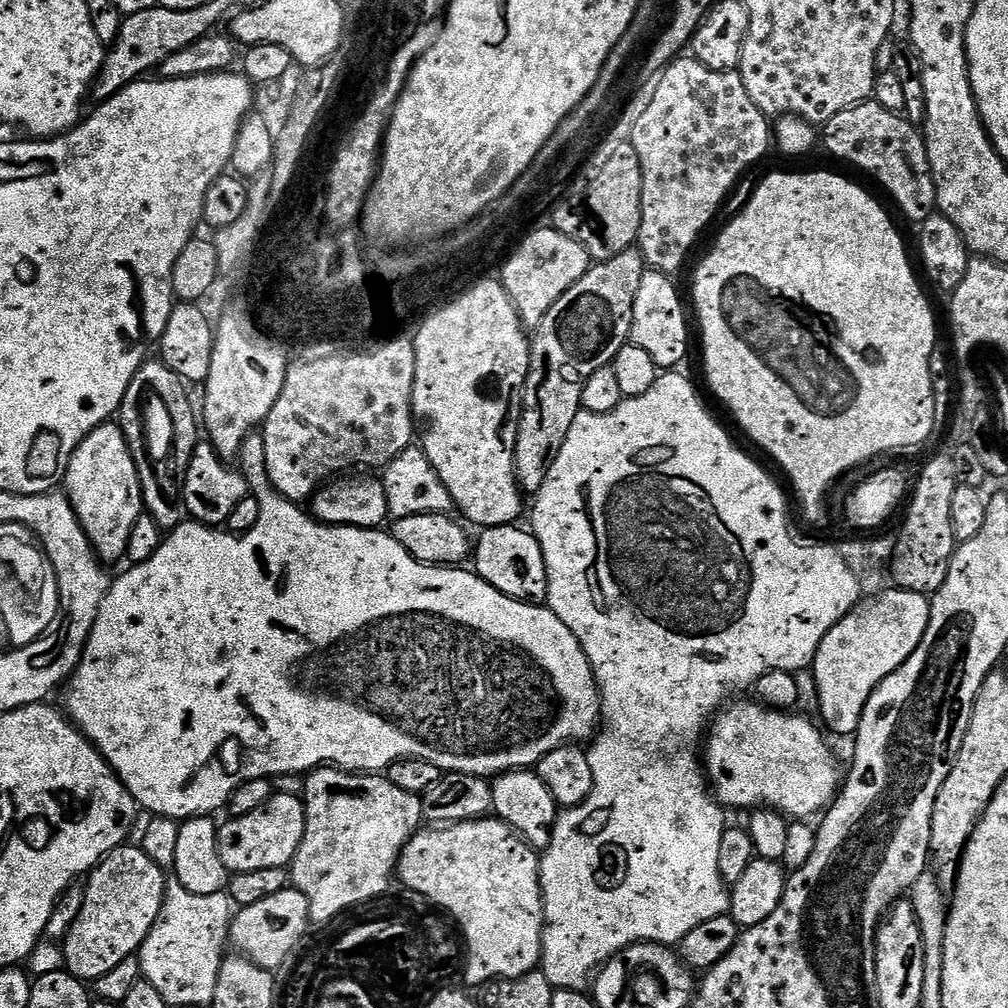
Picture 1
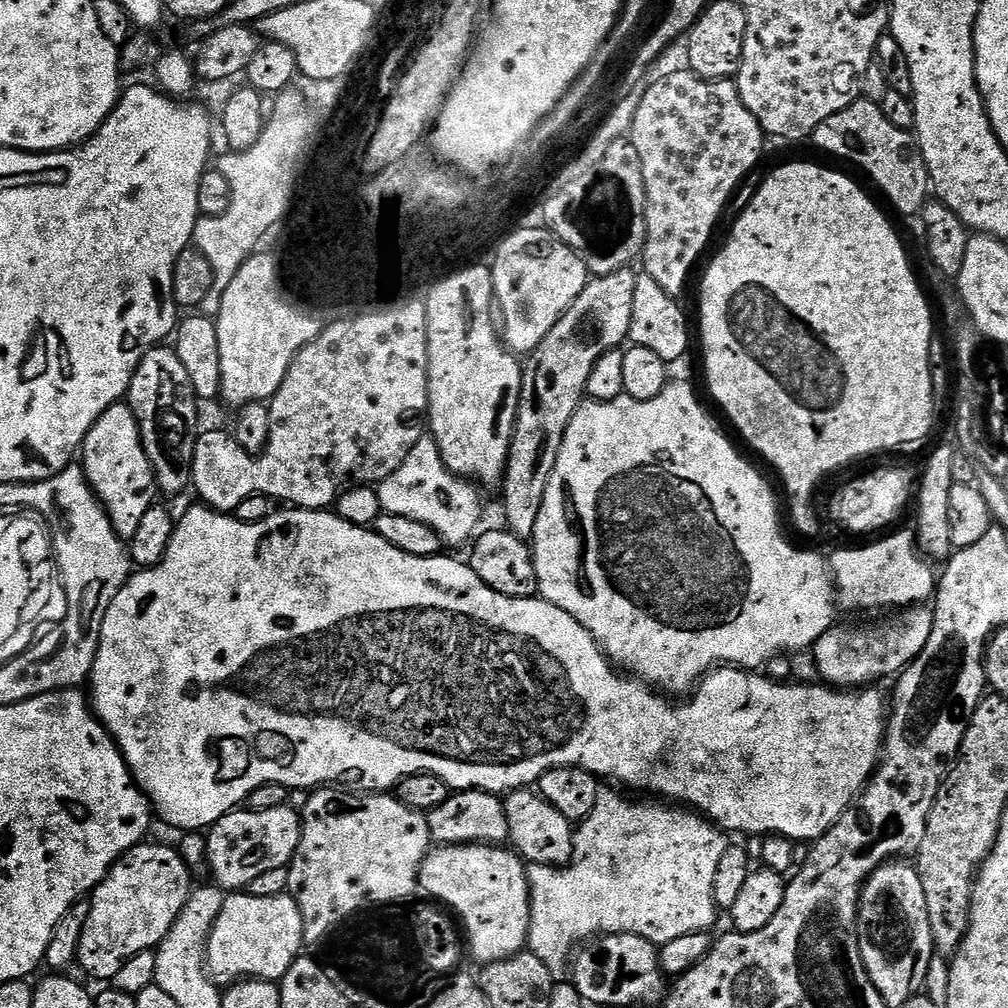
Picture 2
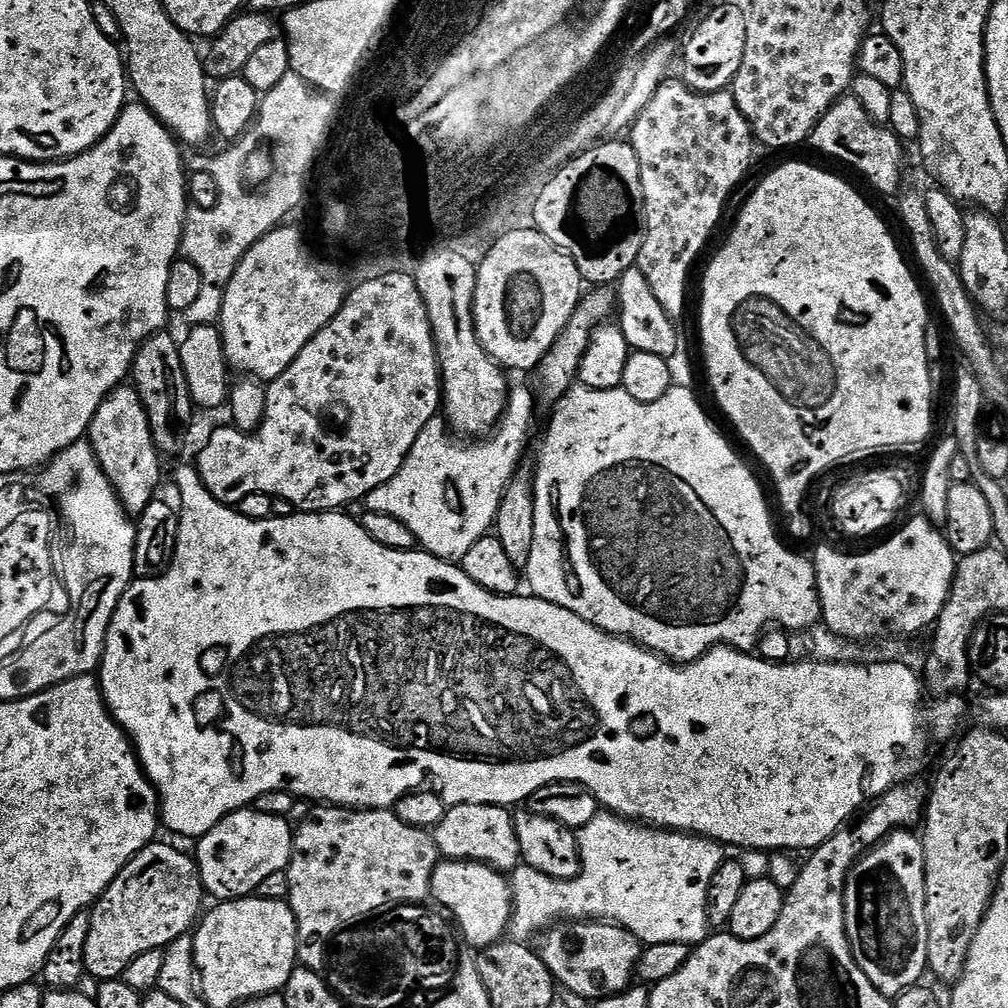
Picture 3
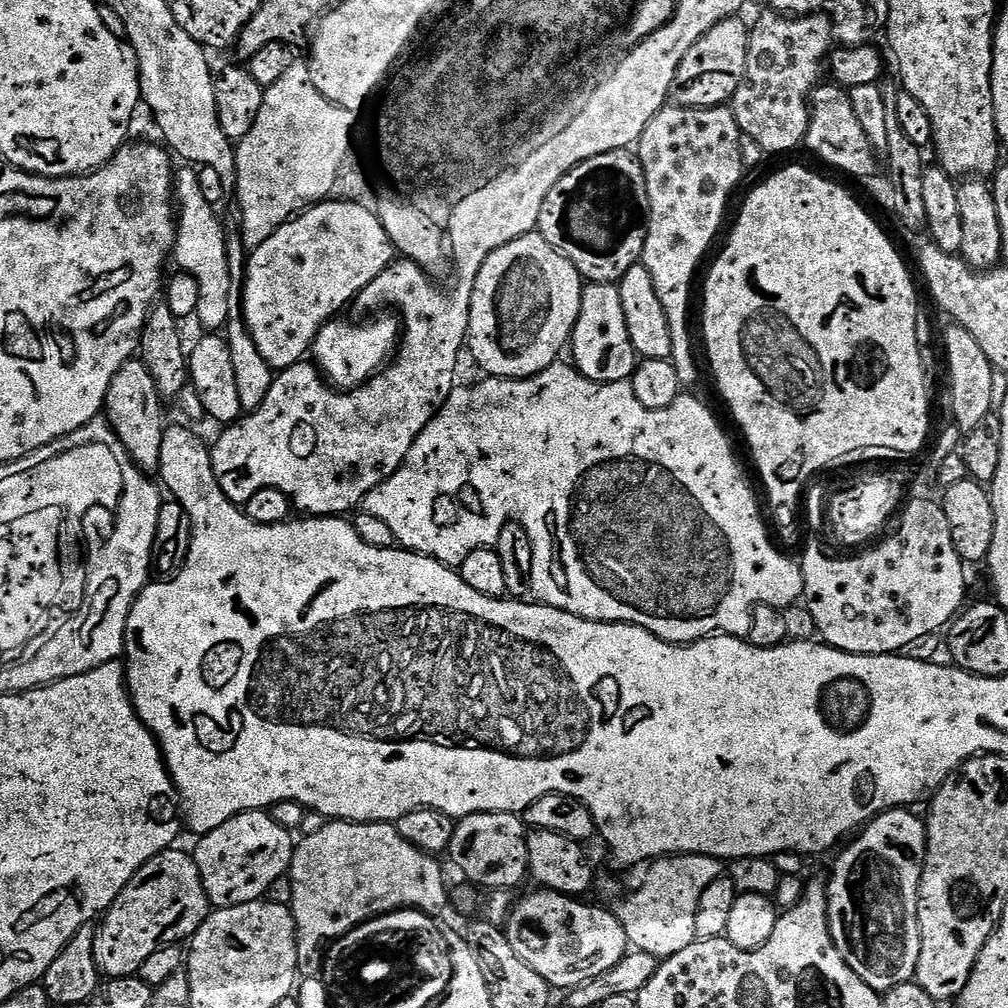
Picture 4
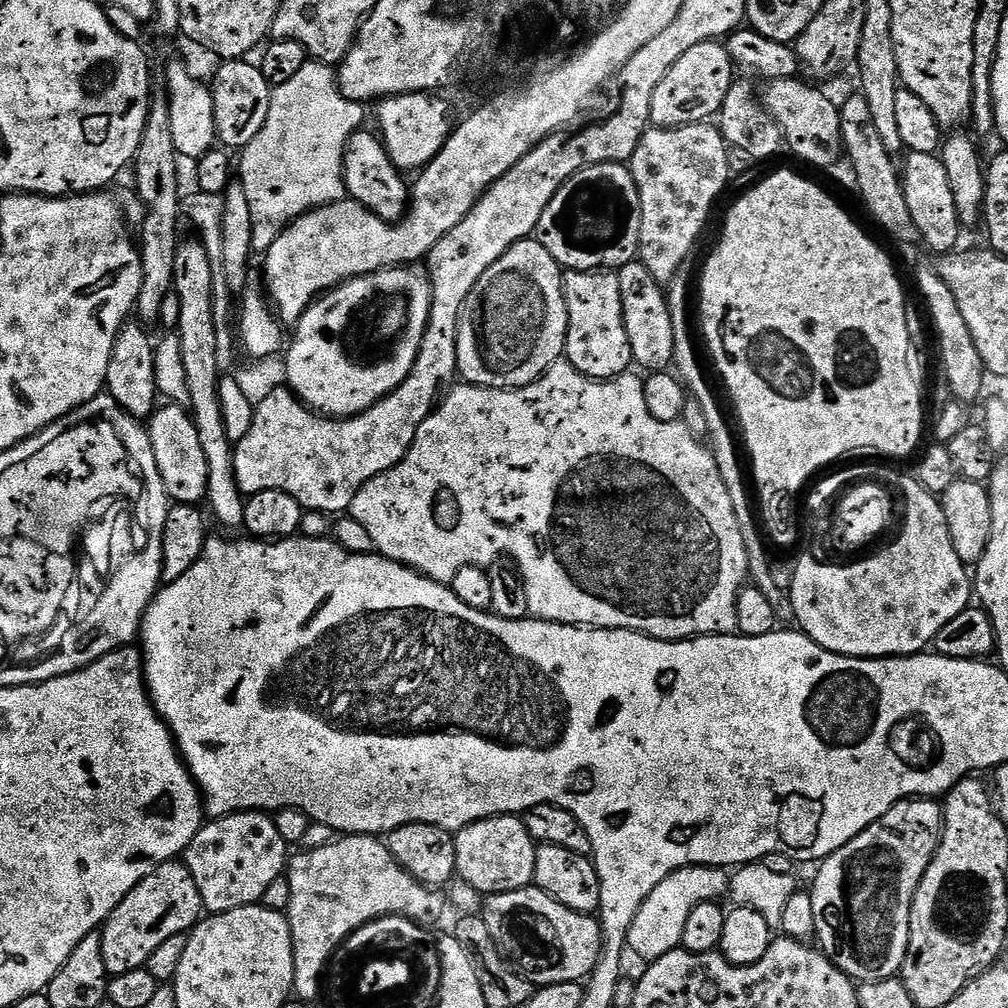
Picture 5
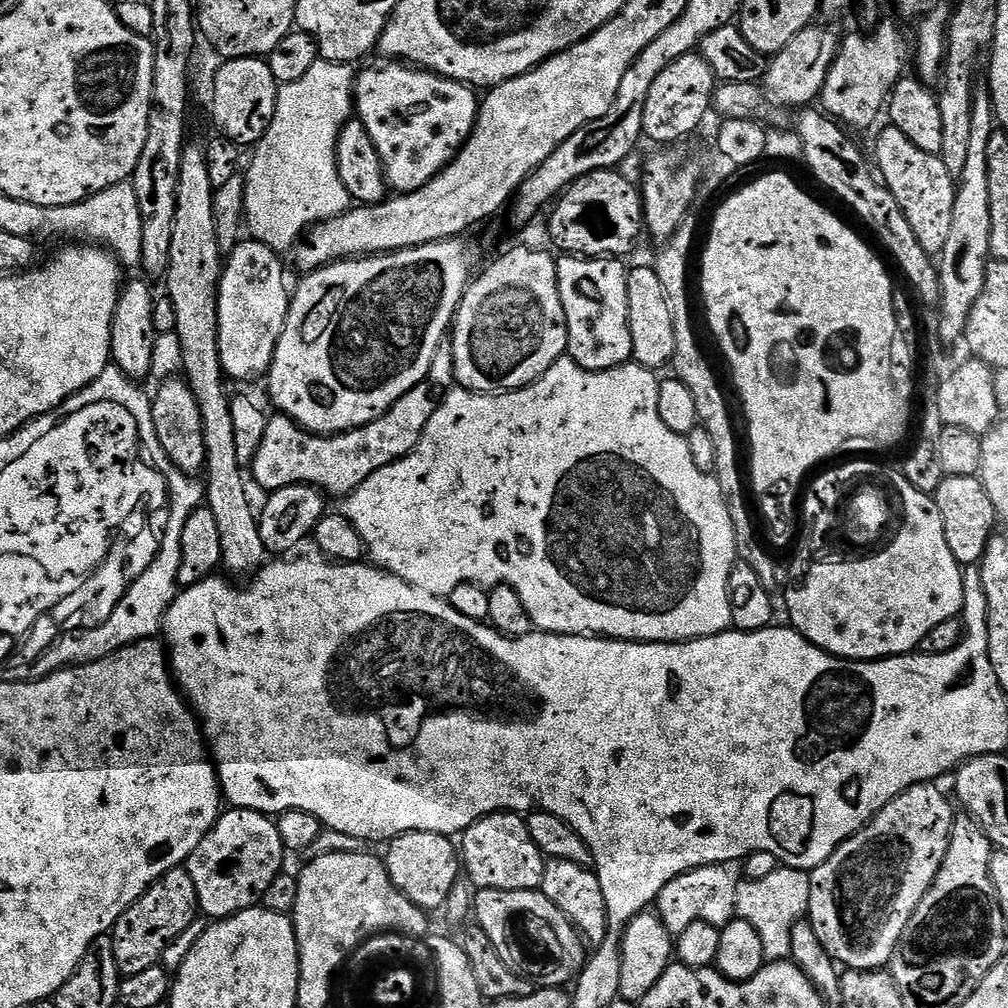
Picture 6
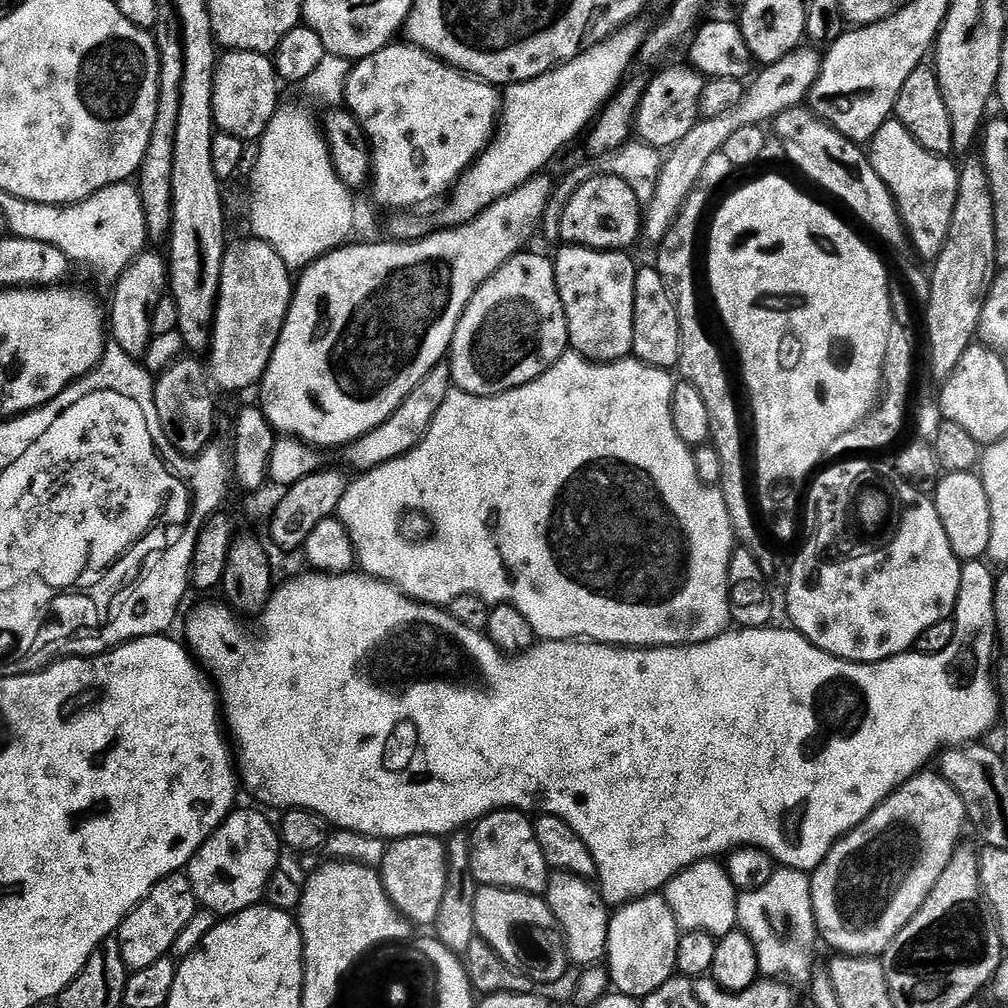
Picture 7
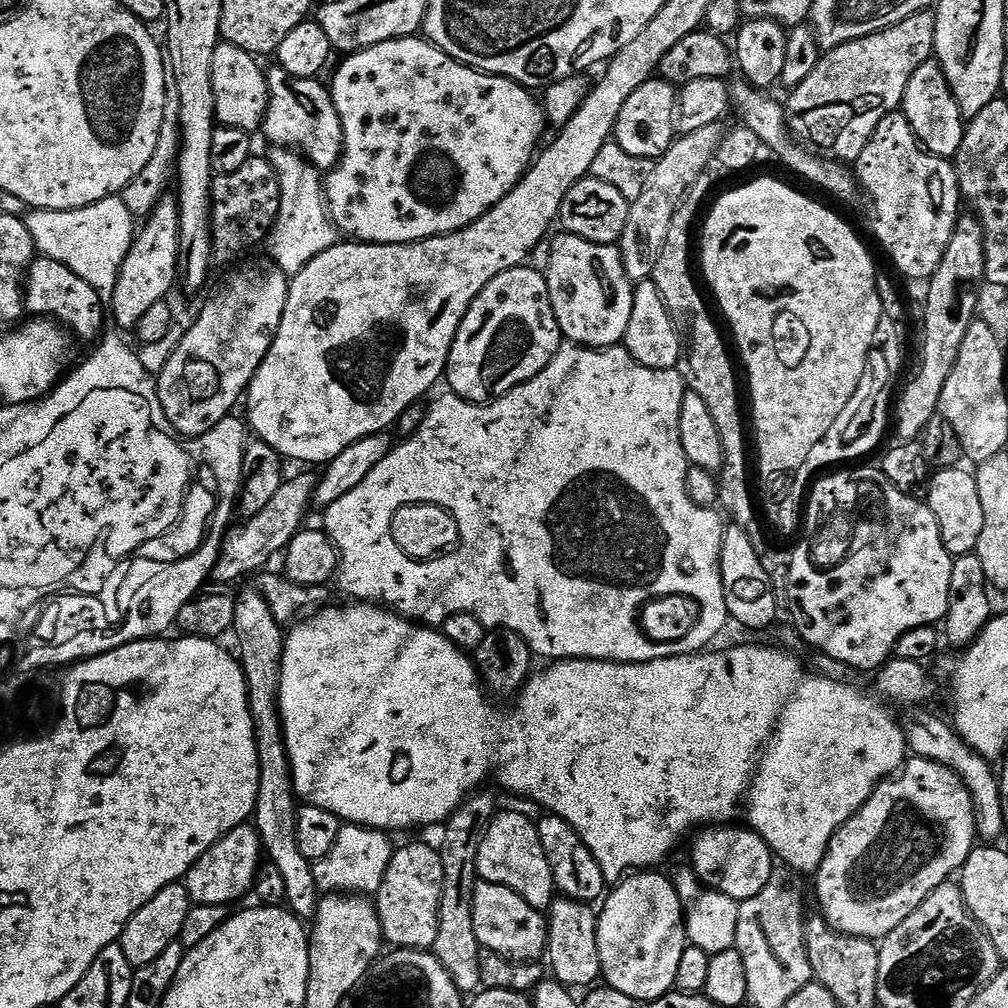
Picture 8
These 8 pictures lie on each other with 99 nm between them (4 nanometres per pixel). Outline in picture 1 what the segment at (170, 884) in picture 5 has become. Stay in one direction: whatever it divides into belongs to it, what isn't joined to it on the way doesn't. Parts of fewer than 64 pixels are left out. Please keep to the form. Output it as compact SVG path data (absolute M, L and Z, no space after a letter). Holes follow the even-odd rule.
M128 847L109 852L92 869L84 884L82 910L62 942L64 968L78 980L95 982L102 974L114 970L122 958L137 955L162 910L164 891L169 885L164 880L165 869L147 856L143 847Z

